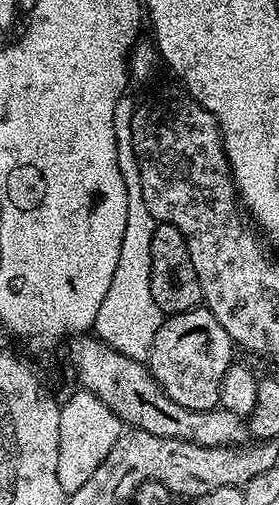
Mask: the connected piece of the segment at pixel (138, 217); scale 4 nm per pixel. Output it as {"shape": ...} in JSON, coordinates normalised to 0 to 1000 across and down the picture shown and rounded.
{"shape":[[[444,192],[419,200],[419,216],[405,224],[419,327],[455,368],[462,424],[448,430],[448,477],[434,477],[434,509],[419,517],[419,541],[405,541],[405,556],[391,556],[391,580],[376,580],[376,596],[362,596],[362,612],[348,612],[348,636],[333,655],[409,695],[430,695],[466,711],[527,715],[541,707],[548,667],[584,640],[591,618],[563,604],[563,596],[548,596],[541,570],[541,487],[548,453],[563,438],[548,422],[534,422],[520,406],[520,390],[505,390],[505,350],[484,317],[484,287],[470,279],[470,248],[484,236],[487,210],[487,198]]]}

